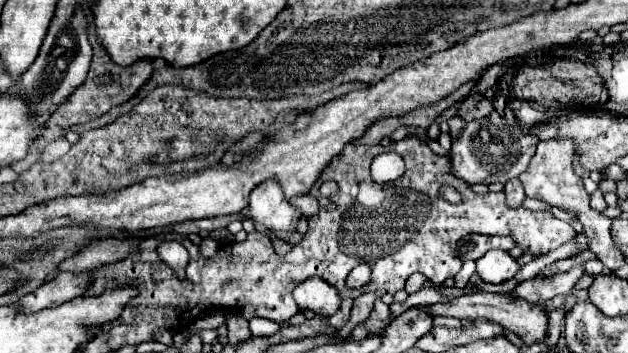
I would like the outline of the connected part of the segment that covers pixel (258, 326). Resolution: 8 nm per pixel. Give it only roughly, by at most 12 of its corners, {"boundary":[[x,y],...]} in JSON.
{"boundary":[[251,319],[253,335],[273,335],[281,325],[267,319]]}

